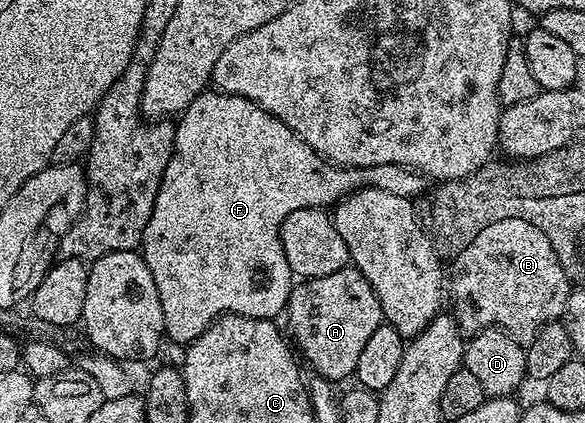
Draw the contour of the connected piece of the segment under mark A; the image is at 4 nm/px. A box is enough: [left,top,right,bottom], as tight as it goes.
[286,264,384,384]

